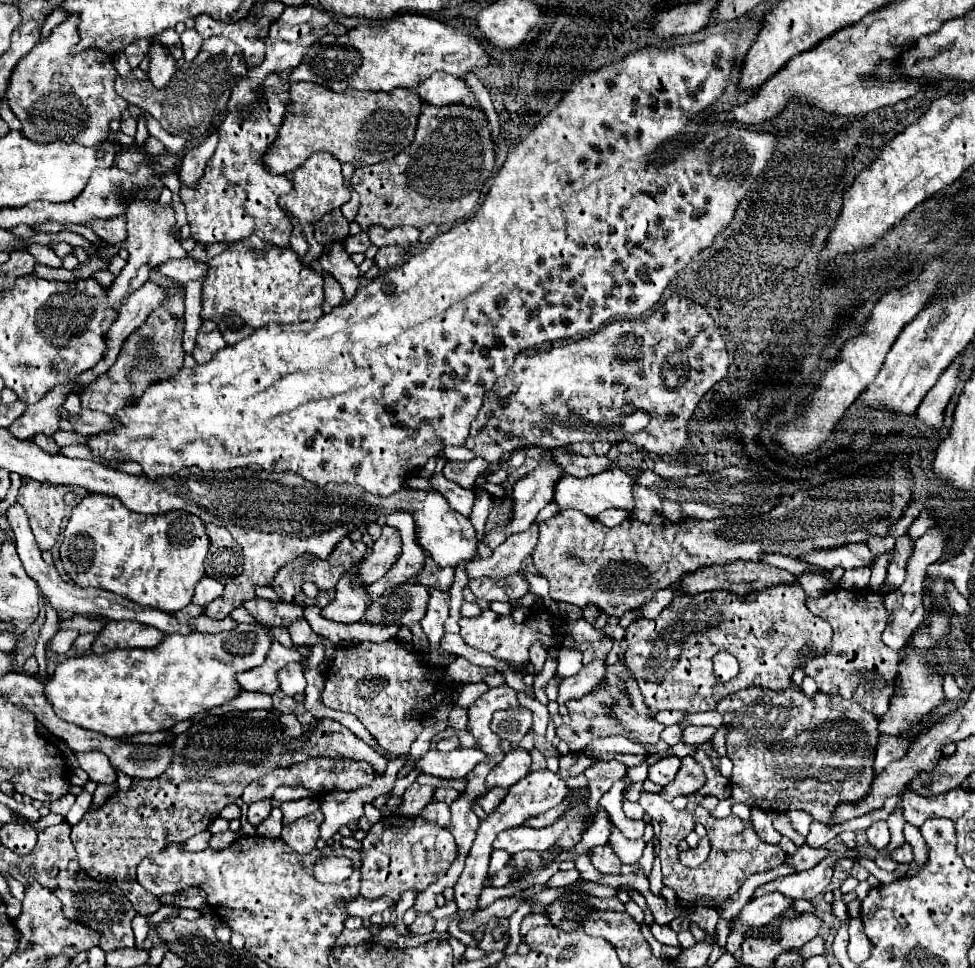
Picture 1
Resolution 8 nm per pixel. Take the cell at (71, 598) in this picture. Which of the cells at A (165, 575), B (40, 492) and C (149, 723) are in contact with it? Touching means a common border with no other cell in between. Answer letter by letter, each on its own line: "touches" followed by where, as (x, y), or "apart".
A: touches (120, 595)
B: touches (29, 525)
C: touches (179, 632)

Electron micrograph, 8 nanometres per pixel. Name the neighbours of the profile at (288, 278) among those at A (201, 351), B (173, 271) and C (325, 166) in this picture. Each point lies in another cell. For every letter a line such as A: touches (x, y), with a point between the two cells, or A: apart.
A: touches (217, 328)
B: touches (207, 270)
C: touches (299, 257)

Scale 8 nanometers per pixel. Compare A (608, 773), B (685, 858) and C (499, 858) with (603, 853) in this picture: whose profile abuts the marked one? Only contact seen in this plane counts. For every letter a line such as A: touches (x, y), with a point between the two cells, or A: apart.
A: apart
B: apart
C: apart

